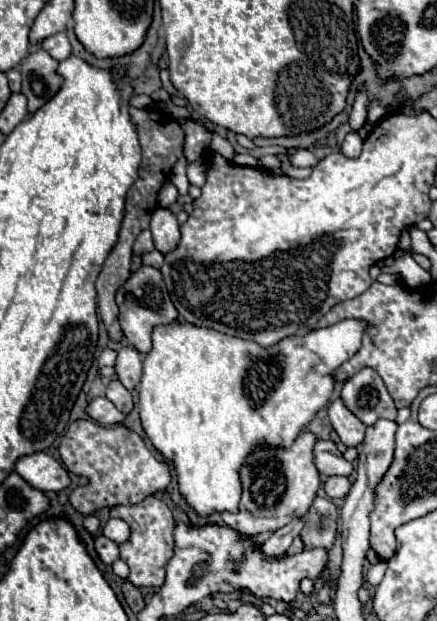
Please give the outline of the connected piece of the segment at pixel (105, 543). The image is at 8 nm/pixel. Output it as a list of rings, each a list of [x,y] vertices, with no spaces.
[[[96,536],[94,548],[104,564],[112,564],[114,560],[118,560],[118,546],[112,540],[108,540],[104,536]]]

